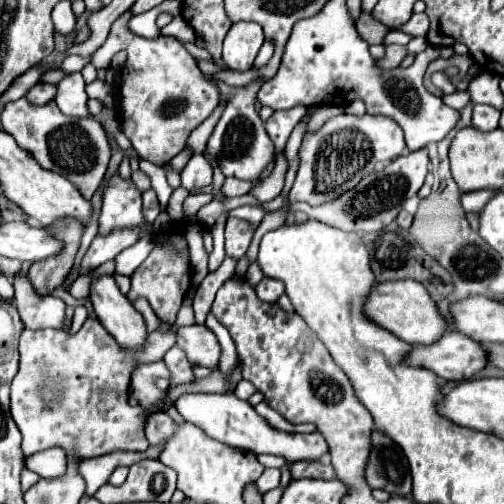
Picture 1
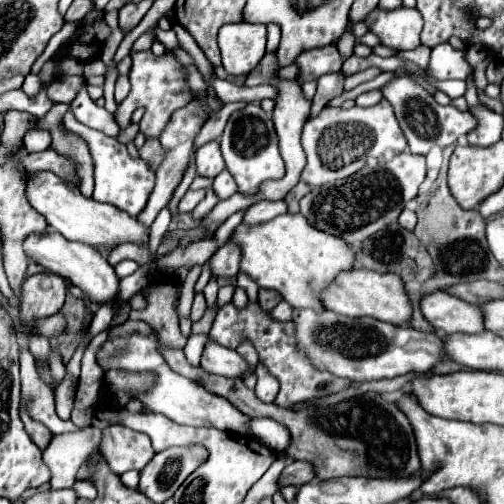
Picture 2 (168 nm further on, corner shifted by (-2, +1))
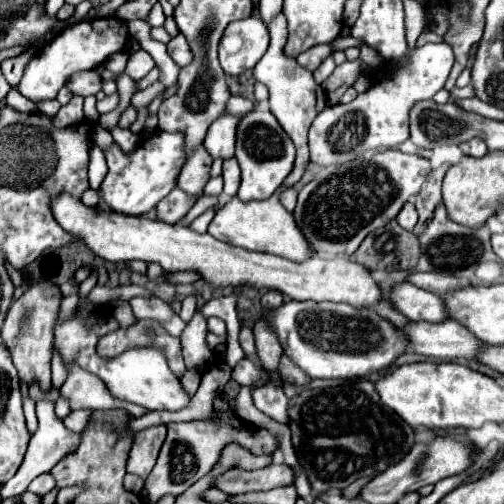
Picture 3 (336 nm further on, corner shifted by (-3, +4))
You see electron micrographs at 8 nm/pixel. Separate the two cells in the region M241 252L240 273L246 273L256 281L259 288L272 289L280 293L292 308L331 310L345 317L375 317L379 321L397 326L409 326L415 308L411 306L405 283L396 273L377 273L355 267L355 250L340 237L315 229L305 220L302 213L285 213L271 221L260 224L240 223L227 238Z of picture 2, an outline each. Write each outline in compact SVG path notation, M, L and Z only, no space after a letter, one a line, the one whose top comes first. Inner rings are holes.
M285 213L260 224L240 223L227 238L241 252L240 273L246 273L259 288L280 293L292 308L325 310L319 293L337 274L355 266L355 250L340 237L315 229L302 213Z
M354 268L341 271L333 283L324 286L319 298L325 310L335 311L345 317L375 317L379 321L397 326L409 326L415 308L411 306L405 283L396 273L377 273L369 269Z

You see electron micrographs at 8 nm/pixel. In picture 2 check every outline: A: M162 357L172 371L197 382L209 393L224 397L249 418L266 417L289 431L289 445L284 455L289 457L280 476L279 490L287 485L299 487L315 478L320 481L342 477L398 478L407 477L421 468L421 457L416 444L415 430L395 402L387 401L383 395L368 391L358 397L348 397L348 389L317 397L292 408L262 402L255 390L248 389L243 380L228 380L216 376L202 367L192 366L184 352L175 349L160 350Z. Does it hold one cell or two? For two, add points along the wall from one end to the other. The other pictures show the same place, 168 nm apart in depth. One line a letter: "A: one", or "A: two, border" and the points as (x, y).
A: two, border (290, 460), (305, 460), (311, 466), (315, 477)

